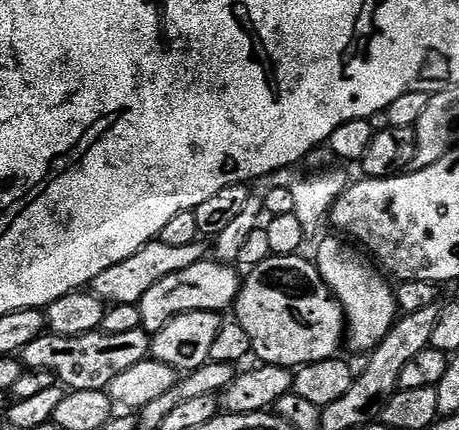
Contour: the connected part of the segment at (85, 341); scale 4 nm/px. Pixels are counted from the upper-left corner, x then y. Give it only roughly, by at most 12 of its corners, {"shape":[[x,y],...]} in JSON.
{"shape":[[151,332],[44,333],[25,370],[70,391],[105,391],[150,355]]}

